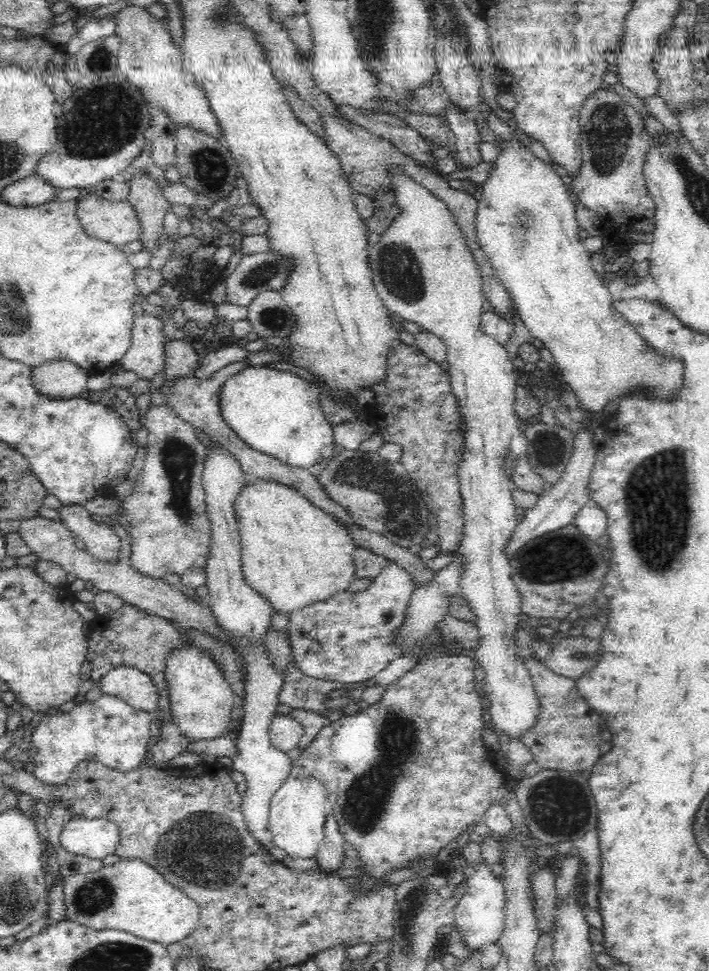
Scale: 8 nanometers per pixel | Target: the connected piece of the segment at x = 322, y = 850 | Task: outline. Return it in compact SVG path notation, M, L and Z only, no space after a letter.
M331 813L326 818L324 828L324 842L313 856L314 860L322 870L342 870L346 862L346 839L340 834L337 820Z

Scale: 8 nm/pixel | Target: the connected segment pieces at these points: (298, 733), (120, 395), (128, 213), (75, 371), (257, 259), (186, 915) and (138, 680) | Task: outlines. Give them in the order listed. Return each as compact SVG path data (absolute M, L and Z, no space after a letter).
M276 714L268 723L268 734L272 746L285 753L298 746L305 731L300 722L292 719L291 714Z
M110 385L109 389L106 387L92 392L91 399L118 412L130 431L134 432L141 427L140 411L136 407L134 395L129 387Z
M96 194L76 200L78 219L86 233L99 242L113 244L122 249L130 242L139 241L142 224L133 206L122 200L108 200Z
M48 359L31 368L31 381L44 395L58 398L78 397L91 375L78 363L66 359Z
M266 251L258 254L243 254L242 260L235 271L226 276L226 300L238 306L248 307L258 294L270 291L282 291L296 268L292 255L282 255L276 251Z
M137 858L118 860L88 874L64 880L66 920L94 930L123 930L164 945L178 943L199 924L200 908L192 898L170 884L153 866Z
M120 666L99 680L103 695L120 698L136 710L158 709L158 692L149 674L130 666Z

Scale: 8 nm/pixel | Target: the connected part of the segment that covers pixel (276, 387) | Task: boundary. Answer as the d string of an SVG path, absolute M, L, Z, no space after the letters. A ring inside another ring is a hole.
M265 366L244 368L226 379L219 393L220 412L231 429L253 449L272 455L282 463L309 467L332 458L335 449L333 425L325 420L319 399L319 385L292 372Z

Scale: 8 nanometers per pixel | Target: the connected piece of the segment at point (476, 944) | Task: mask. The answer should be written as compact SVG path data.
M485 861L482 864L476 864L475 868L467 867L464 884L468 884L468 888L454 909L454 924L468 950L483 950L487 944L496 943L502 932L505 890L496 868L490 867Z

